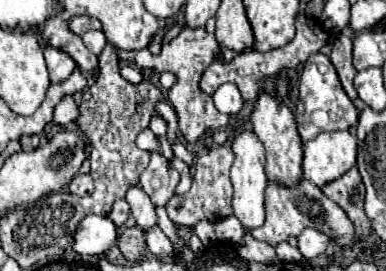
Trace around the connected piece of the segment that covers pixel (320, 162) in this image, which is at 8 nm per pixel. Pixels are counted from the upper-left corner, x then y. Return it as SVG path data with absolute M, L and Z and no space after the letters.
M349 131L319 133L303 145L303 177L325 187L355 165L357 137Z

